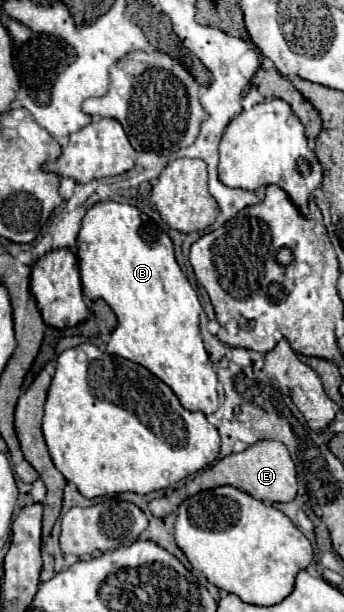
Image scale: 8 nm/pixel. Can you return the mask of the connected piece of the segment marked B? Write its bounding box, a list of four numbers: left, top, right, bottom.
[77,201,225,415]

